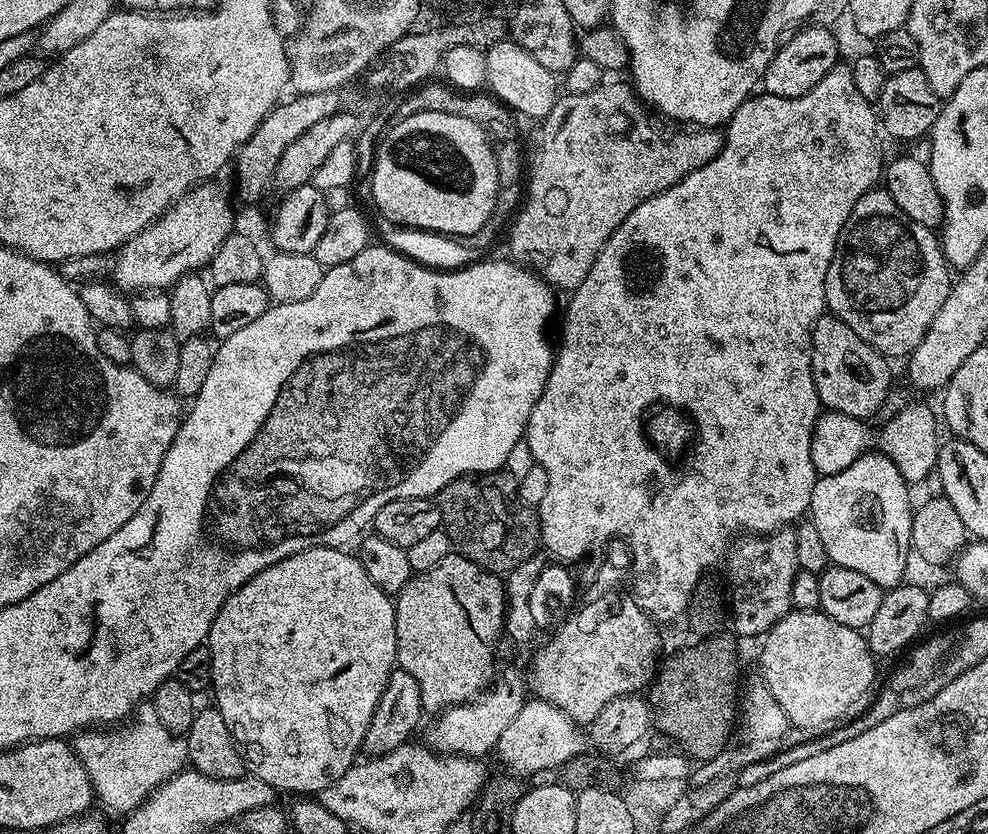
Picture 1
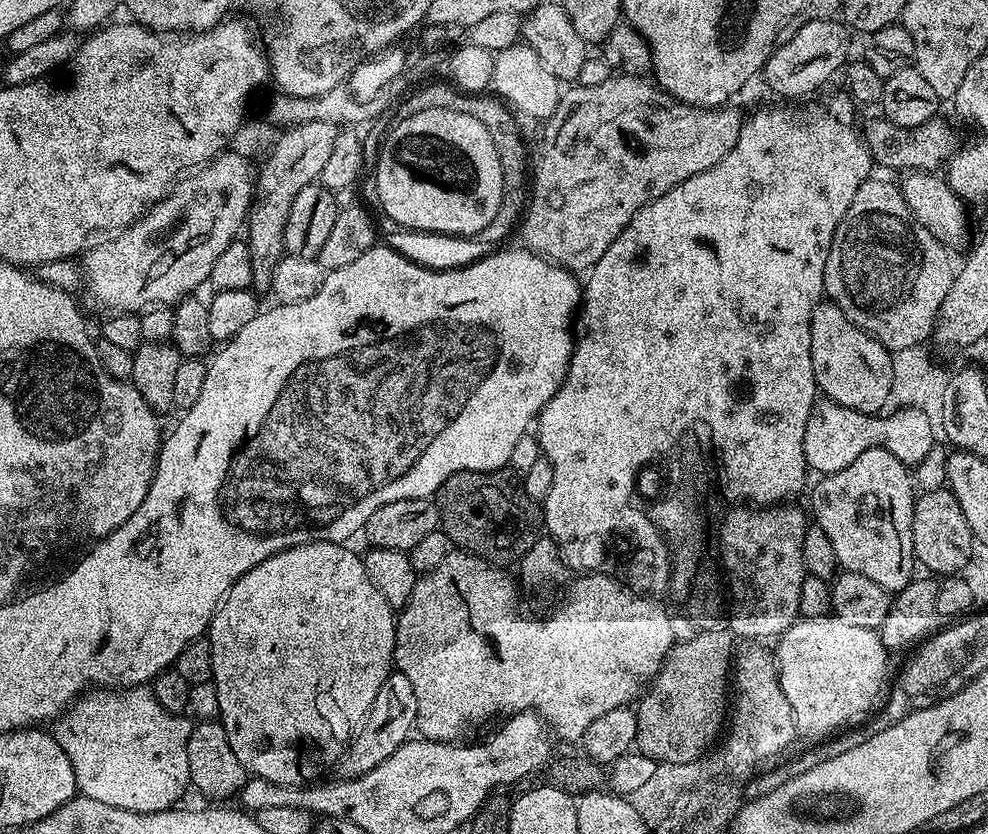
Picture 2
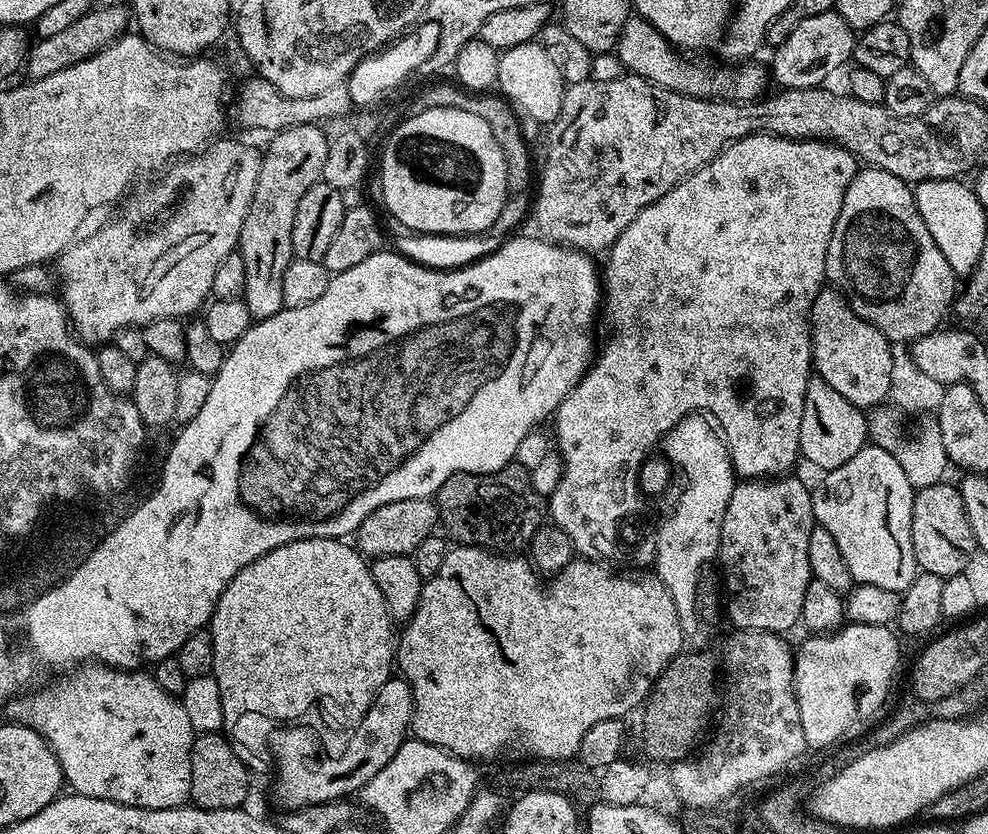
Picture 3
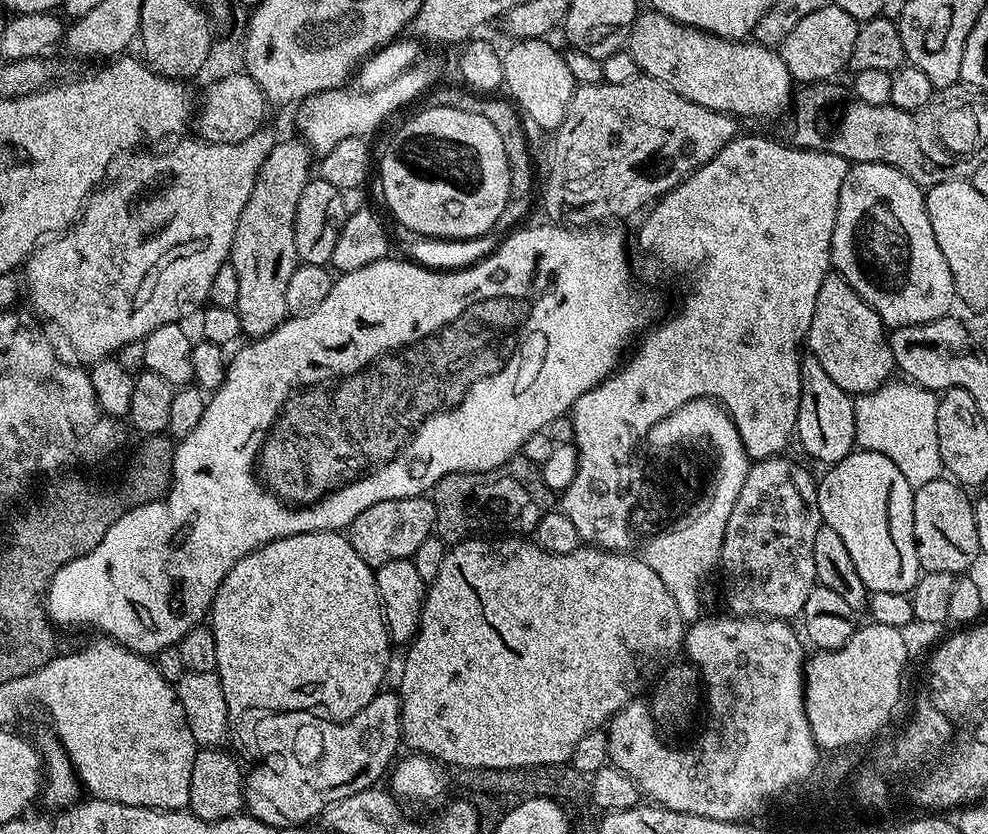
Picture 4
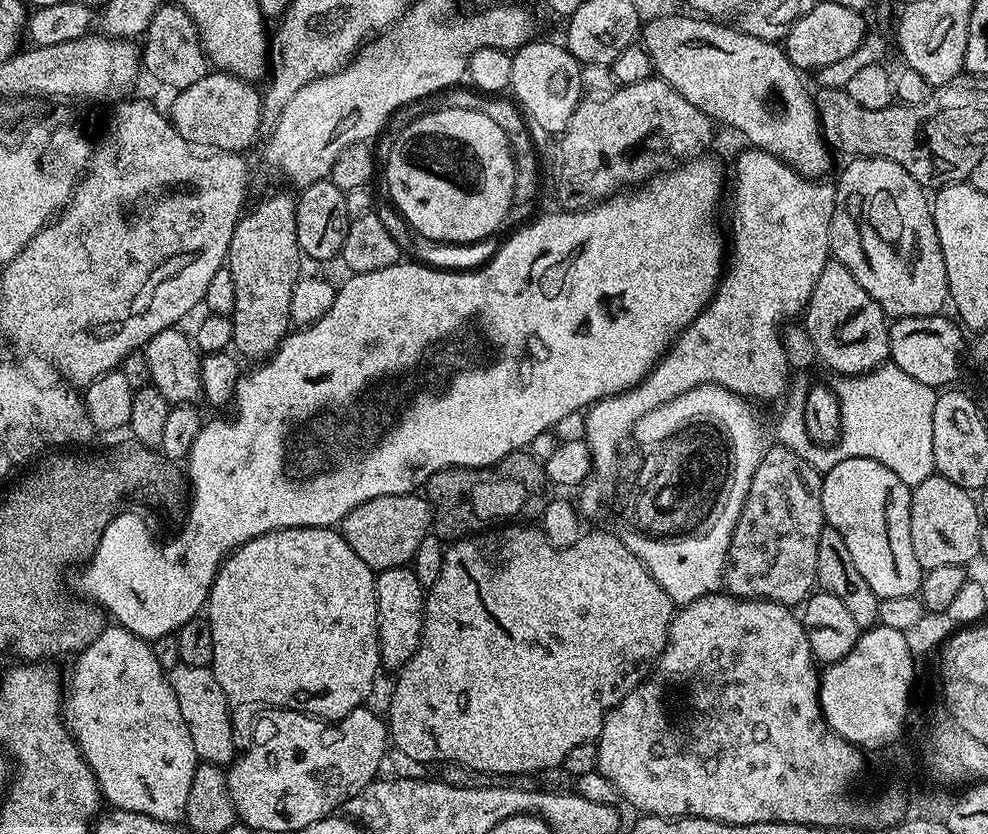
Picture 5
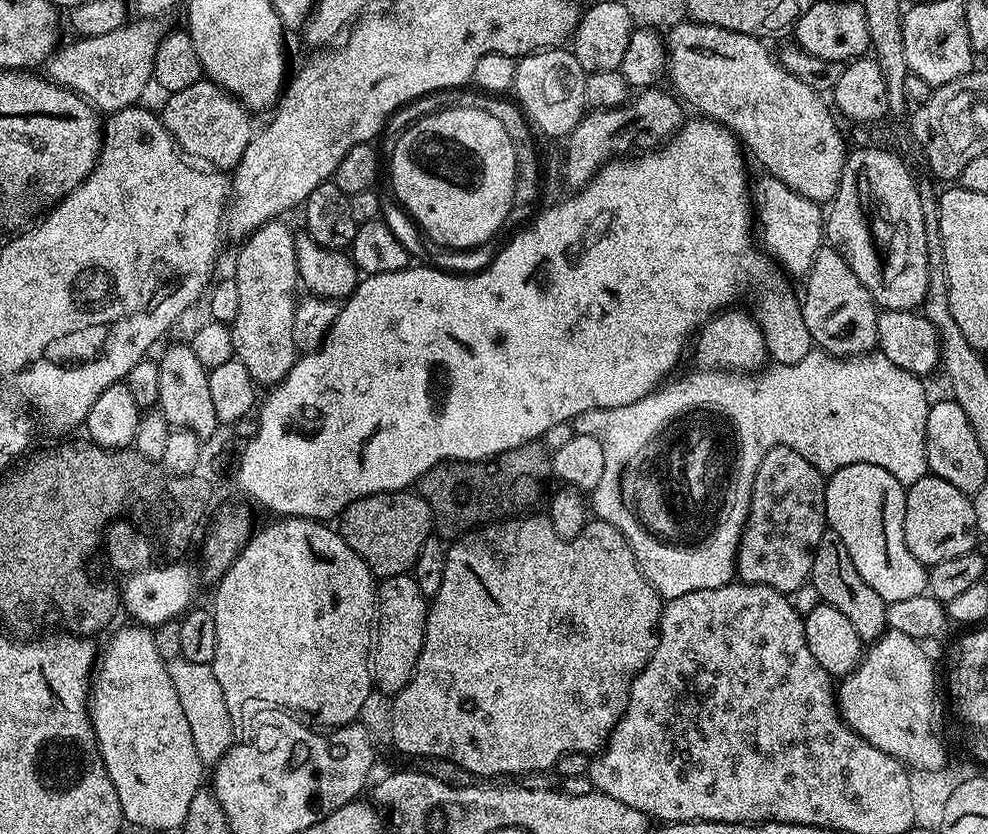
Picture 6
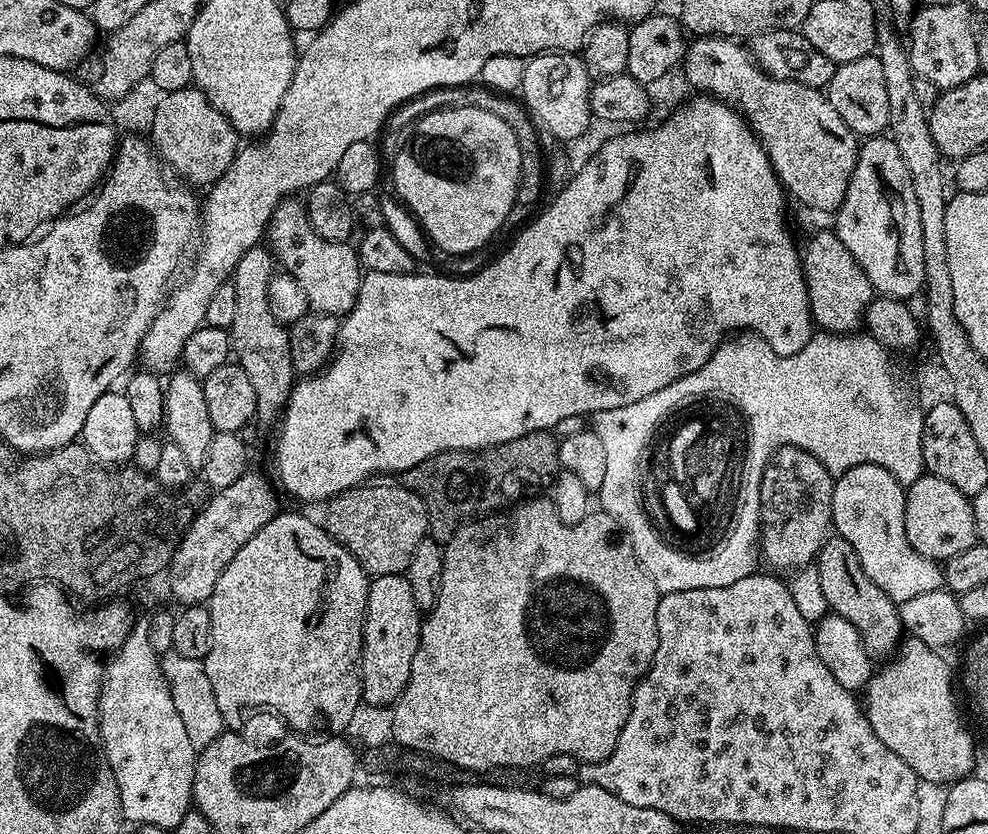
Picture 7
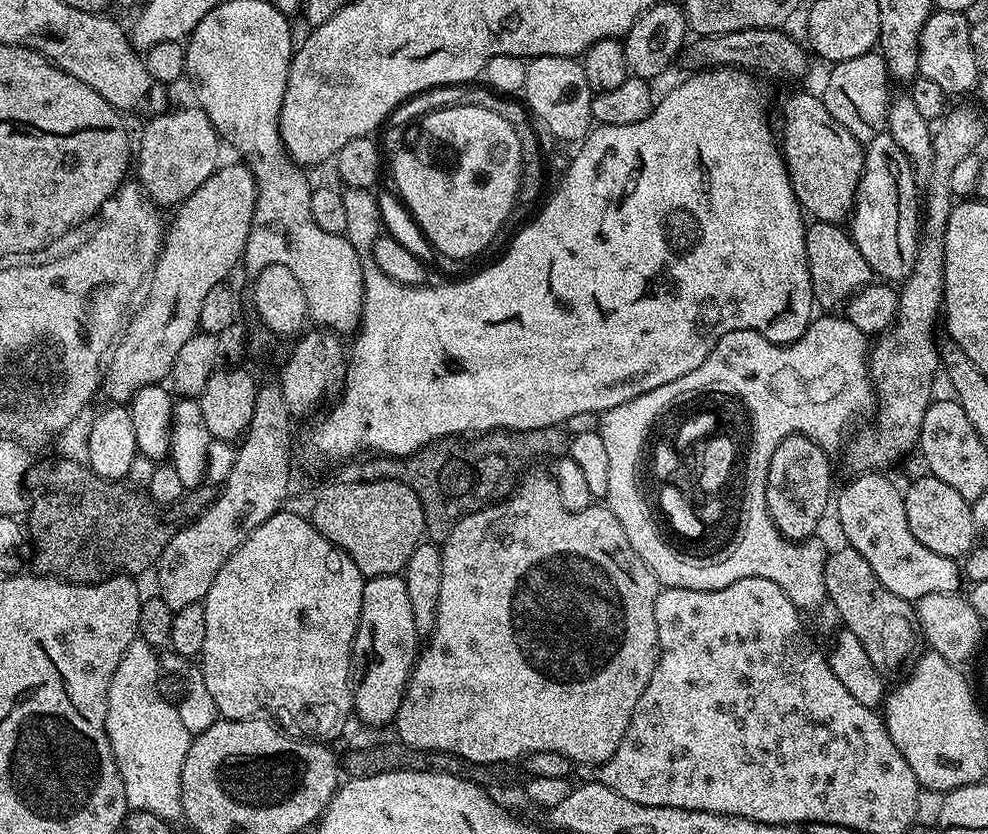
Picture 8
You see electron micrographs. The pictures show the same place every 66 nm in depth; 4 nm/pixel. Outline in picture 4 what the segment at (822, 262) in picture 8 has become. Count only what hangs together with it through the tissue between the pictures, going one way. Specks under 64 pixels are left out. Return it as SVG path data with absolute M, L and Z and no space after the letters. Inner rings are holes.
M839 274L825 276L814 302L814 318L810 318L806 348L822 362L822 370L826 370L849 396L865 396L893 379L896 363L888 338L880 315Z

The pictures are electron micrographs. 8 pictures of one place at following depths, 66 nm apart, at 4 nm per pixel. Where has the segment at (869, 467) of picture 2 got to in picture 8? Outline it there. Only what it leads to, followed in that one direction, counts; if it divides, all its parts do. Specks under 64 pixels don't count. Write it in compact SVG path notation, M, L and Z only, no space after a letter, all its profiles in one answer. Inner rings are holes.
M868 470L851 478L853 480L841 492L839 489L834 500L834 512L836 508L840 528L848 539L845 540L847 547L858 550L858 554L870 562L870 570L874 570L878 582L882 582L890 594L909 602L920 600L926 594L959 593L961 565L951 556L926 550L926 546L910 534L901 489L896 489L884 474L876 470Z

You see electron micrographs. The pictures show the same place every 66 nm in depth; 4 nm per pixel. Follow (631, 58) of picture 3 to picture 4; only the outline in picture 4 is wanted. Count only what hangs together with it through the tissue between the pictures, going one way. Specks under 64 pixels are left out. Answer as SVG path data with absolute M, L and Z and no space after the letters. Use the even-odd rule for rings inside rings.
M637 11L634 22L630 26L626 51L634 58L637 69L643 75L662 82L670 90L682 94L682 98L690 102L698 102L698 106L727 112L737 118L749 116L752 120L768 120L779 112L787 113L794 99L792 75L790 70L786 70L786 62L782 62L779 51L775 47L749 42L747 39L727 40L721 36L674 22L661 12Z

